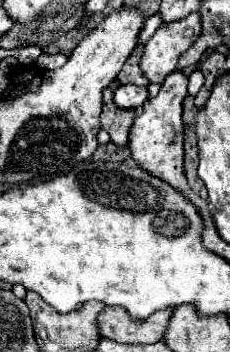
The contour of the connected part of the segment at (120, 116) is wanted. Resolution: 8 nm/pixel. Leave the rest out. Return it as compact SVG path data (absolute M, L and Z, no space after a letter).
M110 88L104 90L104 104L102 104L102 116L100 116L100 124L102 128L110 134L110 140L118 146L126 146L128 144L128 134L130 128L134 124L136 112L130 108L118 108L112 100L114 92Z

